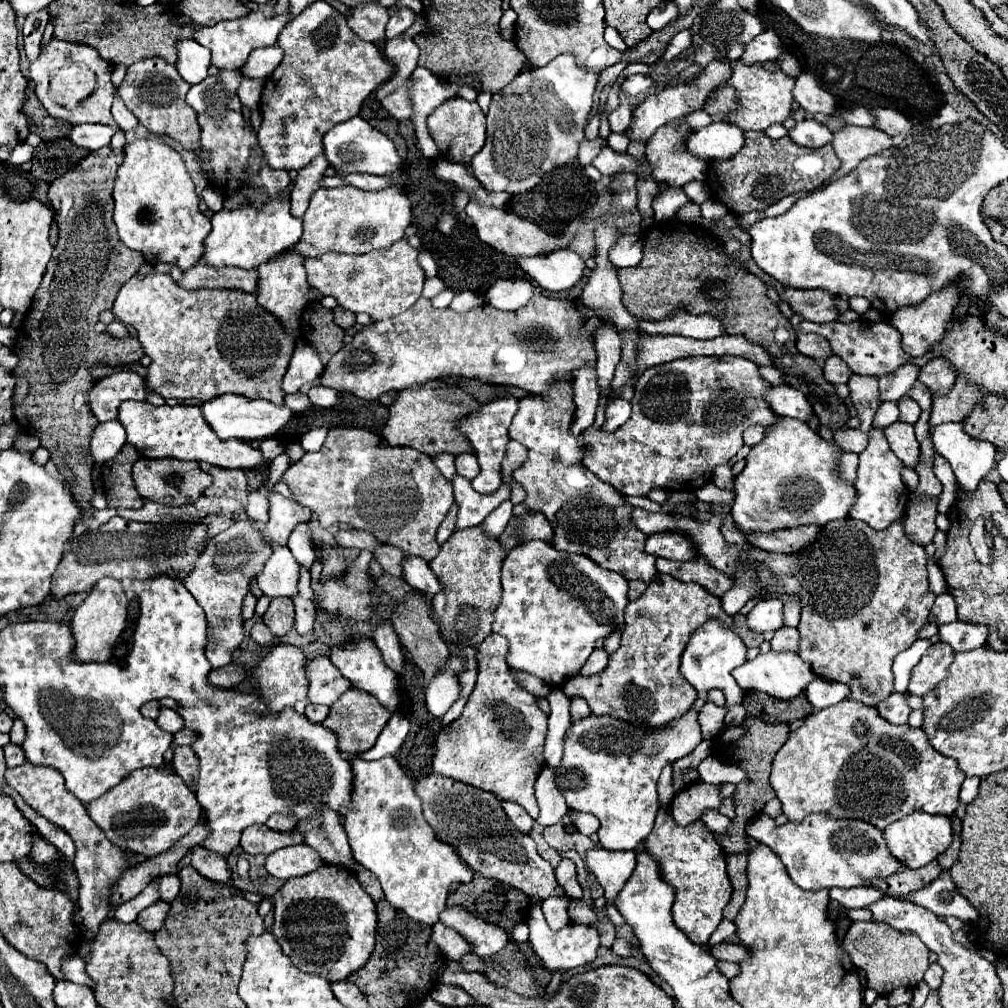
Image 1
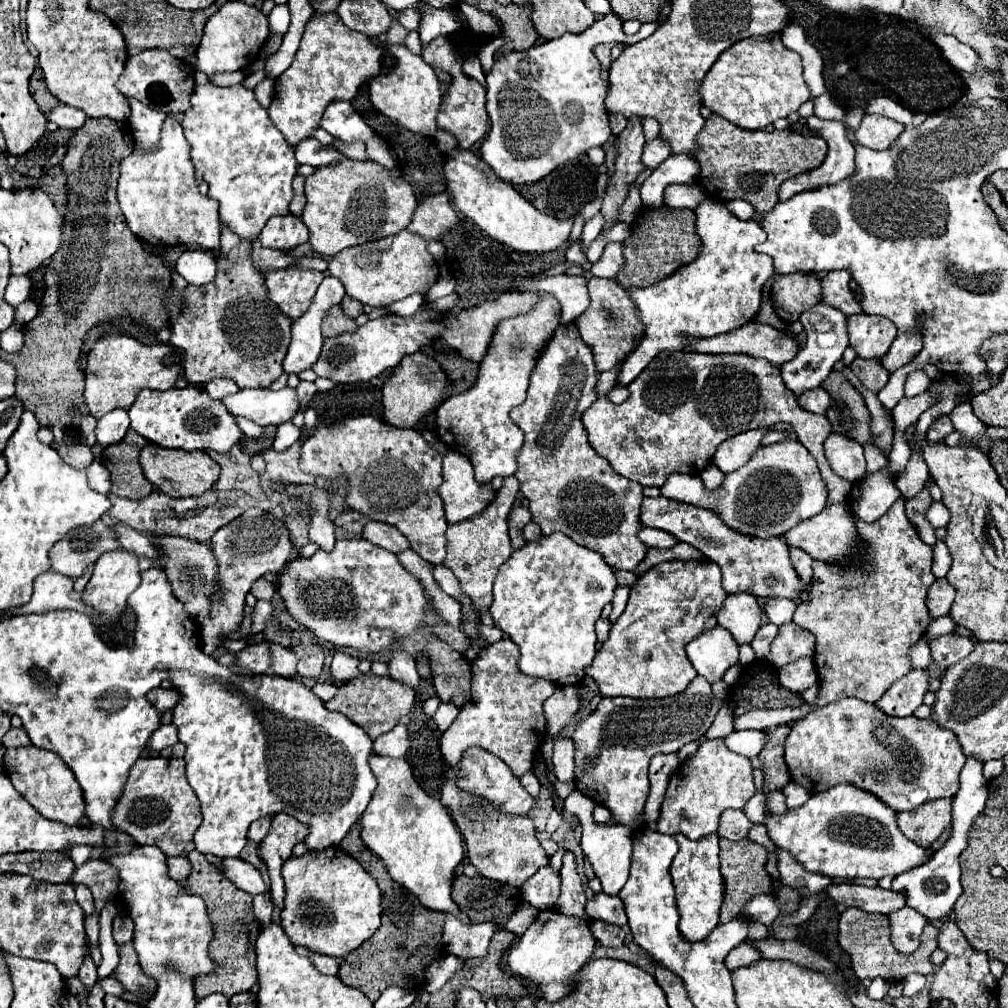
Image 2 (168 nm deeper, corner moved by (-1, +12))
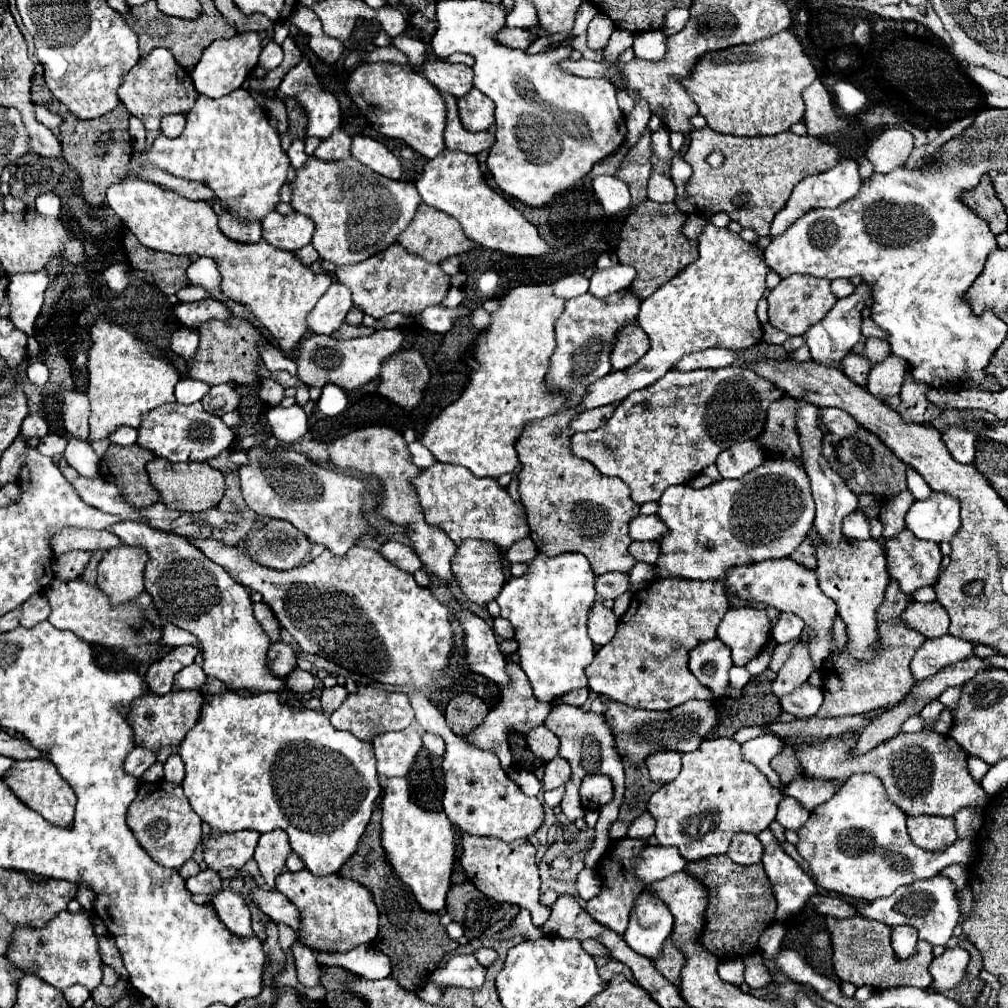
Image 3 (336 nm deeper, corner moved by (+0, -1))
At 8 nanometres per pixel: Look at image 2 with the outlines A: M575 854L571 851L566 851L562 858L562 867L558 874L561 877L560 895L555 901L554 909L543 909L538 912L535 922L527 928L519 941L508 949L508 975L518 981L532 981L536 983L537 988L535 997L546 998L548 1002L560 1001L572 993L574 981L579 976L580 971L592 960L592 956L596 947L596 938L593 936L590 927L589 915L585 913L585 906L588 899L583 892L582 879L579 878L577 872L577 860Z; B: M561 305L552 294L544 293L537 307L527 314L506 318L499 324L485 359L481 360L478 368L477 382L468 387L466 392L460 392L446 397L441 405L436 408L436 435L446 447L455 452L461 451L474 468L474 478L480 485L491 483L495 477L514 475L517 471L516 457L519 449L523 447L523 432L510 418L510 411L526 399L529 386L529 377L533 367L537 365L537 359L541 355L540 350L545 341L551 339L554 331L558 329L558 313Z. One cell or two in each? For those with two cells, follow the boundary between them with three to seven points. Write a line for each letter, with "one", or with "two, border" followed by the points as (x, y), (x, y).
A: two, border (554, 909), (572, 915), (589, 921)
B: one

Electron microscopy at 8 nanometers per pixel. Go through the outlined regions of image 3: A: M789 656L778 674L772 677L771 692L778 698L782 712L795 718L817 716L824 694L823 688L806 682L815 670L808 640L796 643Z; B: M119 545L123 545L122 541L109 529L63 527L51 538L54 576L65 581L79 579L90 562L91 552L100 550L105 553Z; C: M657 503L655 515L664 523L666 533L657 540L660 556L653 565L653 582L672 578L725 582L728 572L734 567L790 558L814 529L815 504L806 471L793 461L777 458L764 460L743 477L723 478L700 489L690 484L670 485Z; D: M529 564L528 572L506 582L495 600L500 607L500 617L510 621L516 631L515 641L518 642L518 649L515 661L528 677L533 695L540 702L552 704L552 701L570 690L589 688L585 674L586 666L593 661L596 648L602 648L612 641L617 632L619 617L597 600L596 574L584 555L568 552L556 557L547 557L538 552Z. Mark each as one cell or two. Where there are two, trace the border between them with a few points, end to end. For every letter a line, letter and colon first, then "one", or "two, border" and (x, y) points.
A: two, border (805, 682), (789, 694), (778, 699)
B: two, border (90, 552), (83, 549), (72, 549), (61, 552), (54, 557)
C: one
D: two, border (596, 599), (589, 607), (586, 632), (587, 636), (597, 647)

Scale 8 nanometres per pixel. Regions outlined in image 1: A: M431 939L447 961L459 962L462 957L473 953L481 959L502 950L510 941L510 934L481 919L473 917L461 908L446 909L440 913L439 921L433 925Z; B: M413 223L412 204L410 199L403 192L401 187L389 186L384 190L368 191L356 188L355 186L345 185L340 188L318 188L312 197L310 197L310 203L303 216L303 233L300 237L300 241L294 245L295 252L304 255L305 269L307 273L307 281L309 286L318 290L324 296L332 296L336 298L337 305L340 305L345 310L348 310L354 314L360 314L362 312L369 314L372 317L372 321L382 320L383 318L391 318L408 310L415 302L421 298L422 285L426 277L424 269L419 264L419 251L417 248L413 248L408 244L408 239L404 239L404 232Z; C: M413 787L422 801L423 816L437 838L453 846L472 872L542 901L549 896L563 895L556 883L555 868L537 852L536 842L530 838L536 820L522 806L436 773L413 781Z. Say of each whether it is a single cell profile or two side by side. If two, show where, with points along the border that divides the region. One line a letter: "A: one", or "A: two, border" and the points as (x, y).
A: two, border (438, 921), (451, 926), (462, 934), (471, 943), (473, 952)
B: two, border (403, 239), (366, 253), (328, 251), (318, 257), (306, 258)
C: two, border (500, 799), (499, 803), (507, 817), (518, 829), (528, 834)

